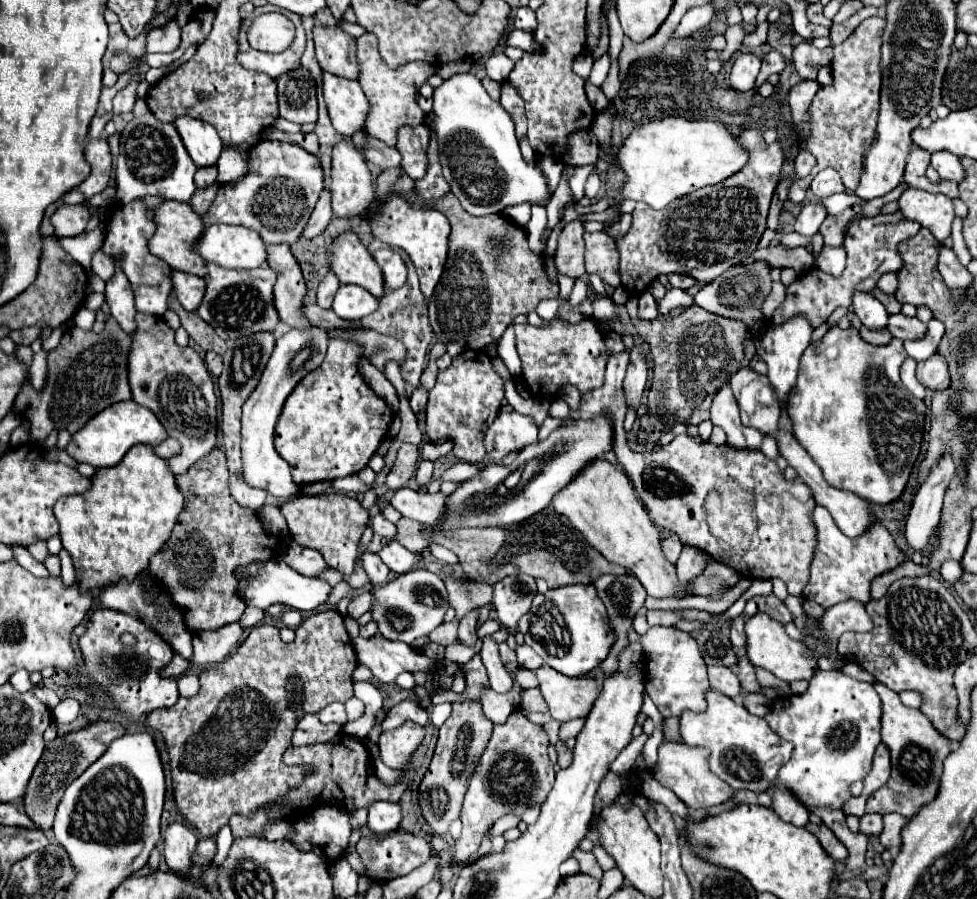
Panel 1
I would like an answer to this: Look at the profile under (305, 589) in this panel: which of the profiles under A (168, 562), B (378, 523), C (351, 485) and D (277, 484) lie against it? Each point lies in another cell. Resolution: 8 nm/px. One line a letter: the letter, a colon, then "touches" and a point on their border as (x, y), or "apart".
A: touches (236, 579)
B: apart
C: apart
D: apart

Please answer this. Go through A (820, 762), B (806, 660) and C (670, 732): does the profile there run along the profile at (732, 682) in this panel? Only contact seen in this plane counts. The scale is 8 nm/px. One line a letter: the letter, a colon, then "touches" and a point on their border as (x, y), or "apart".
A: apart
B: apart
C: apart

